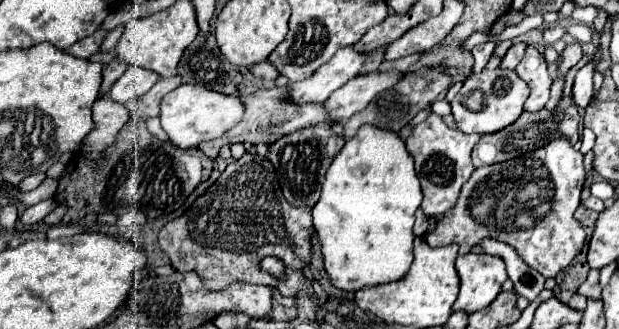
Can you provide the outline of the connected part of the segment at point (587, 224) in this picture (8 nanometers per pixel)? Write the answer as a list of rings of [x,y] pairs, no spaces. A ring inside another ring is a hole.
[[[579,206],[579,210],[575,212],[575,216],[577,216],[577,220],[583,224],[583,228],[585,228],[587,236],[591,236],[591,230],[593,230],[593,226],[595,226],[595,220],[597,220],[597,212],[593,212],[593,210],[587,210],[587,208]]]

